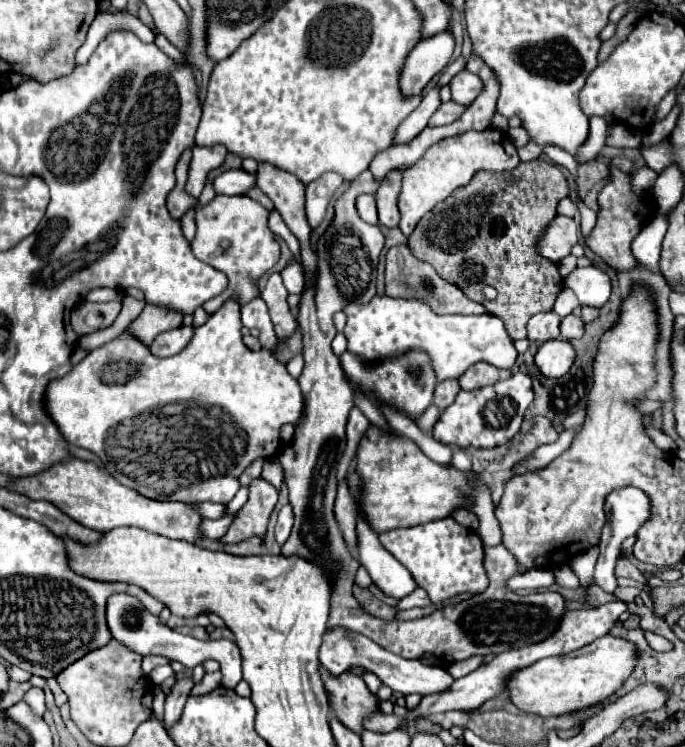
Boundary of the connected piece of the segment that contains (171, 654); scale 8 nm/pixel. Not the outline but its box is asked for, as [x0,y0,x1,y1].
[107,593,241,689]

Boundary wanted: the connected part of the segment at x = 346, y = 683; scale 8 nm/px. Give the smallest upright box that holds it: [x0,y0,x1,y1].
[319,667,377,731]

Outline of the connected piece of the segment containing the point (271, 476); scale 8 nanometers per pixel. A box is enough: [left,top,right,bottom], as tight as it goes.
[261,458,284,491]

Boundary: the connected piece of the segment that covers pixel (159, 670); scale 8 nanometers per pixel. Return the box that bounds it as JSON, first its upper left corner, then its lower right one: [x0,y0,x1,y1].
[148,664,174,685]

